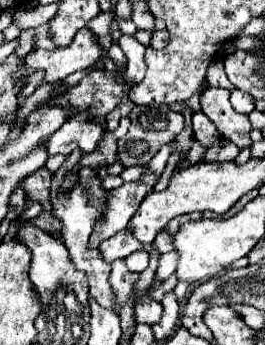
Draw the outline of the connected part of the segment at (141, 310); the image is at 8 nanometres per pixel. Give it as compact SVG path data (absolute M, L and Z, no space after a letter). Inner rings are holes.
M142 298L134 310L136 310L136 322L144 322L144 324L156 324L162 316L160 302L152 298Z

